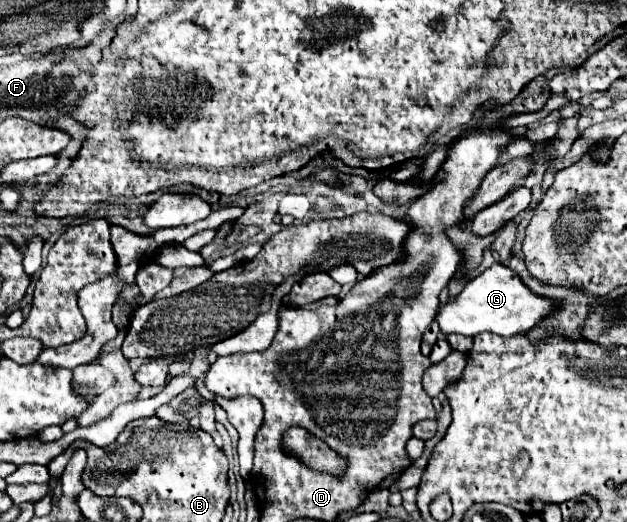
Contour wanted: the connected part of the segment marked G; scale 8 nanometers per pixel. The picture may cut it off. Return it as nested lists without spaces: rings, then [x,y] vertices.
[[[495,262],[483,274],[469,280],[461,294],[449,298],[443,308],[437,310],[435,322],[439,324],[445,336],[463,334],[477,336],[481,332],[493,332],[499,336],[515,336],[525,334],[531,326],[535,326],[543,316],[547,316],[553,308],[553,300],[541,298],[527,290],[521,278],[507,266]]]

